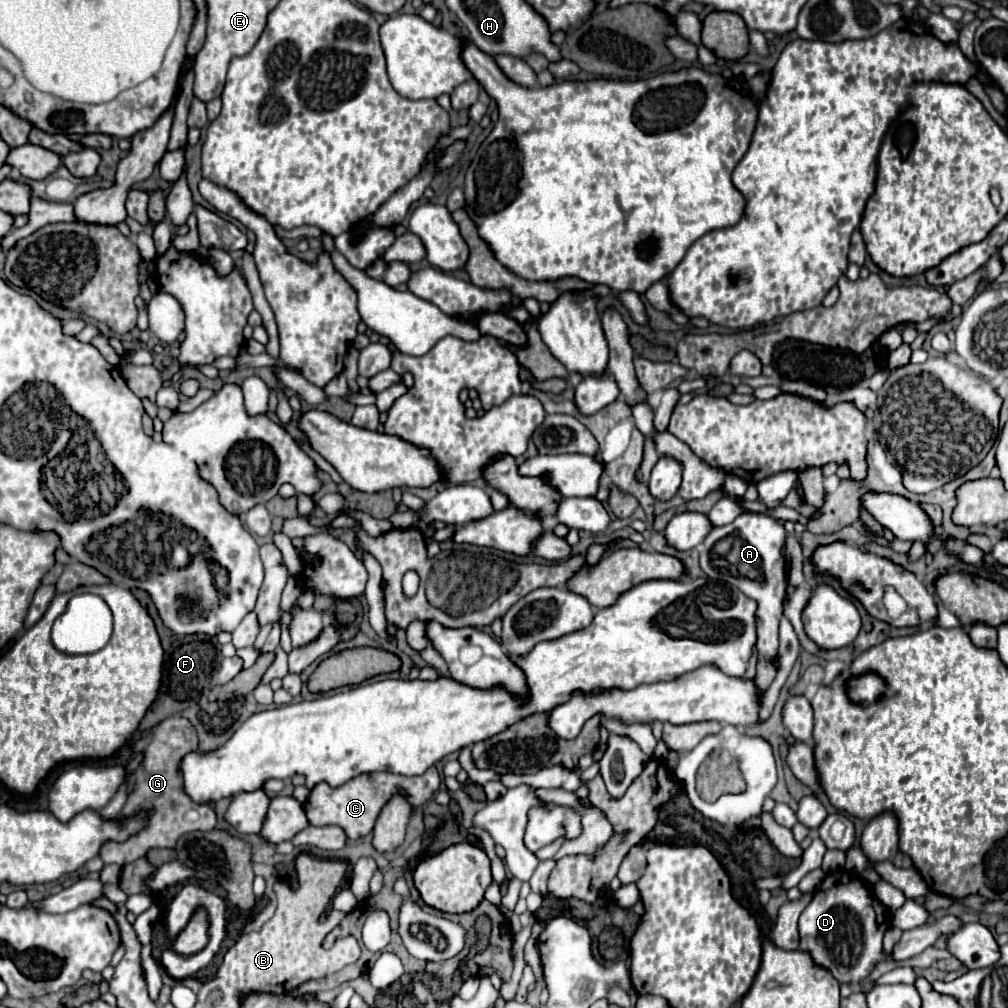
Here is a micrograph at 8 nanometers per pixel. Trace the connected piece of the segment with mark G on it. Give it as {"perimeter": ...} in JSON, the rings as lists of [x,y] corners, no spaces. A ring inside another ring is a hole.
{"perimeter":[[[175,715],[165,721],[161,721],[151,741],[145,747],[143,761],[139,763],[135,771],[135,789],[129,793],[129,799],[123,807],[123,815],[133,815],[139,809],[153,809],[149,815],[149,823],[143,831],[129,837],[125,843],[105,843],[101,849],[101,857],[105,863],[117,863],[127,865],[133,863],[139,857],[145,857],[149,849],[153,847],[175,847],[175,841],[189,831],[211,831],[215,827],[215,811],[211,805],[195,805],[185,793],[183,793],[183,779],[179,771],[179,761],[185,753],[197,749],[197,733],[193,725]]]}

